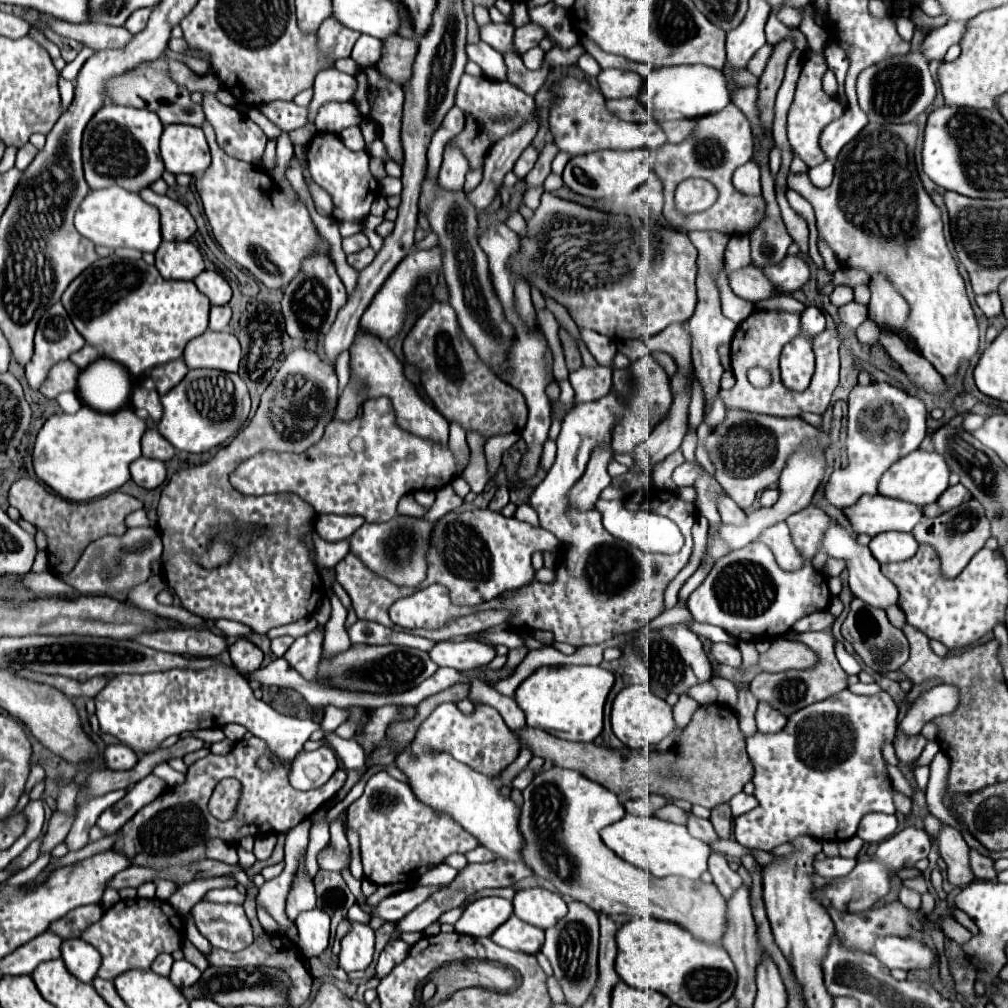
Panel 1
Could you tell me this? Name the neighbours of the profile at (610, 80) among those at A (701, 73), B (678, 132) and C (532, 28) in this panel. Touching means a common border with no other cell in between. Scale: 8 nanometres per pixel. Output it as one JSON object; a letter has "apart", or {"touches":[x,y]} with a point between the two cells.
{"A":{"touches":[641,88]},"B":"apart","C":"apart"}

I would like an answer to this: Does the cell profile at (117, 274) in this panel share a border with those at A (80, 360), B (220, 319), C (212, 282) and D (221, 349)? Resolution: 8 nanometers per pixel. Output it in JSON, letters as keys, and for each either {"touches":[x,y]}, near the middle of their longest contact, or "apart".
{"A":{"touches":[95,348]},"B":{"touches":[208,317]},"C":{"touches":[201,292]},"D":{"touches":[190,340]}}

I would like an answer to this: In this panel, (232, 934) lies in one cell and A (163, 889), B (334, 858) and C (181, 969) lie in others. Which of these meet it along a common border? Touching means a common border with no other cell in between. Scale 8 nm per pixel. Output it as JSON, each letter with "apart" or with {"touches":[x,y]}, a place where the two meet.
{"A":"apart","B":"apart","C":"apart"}

